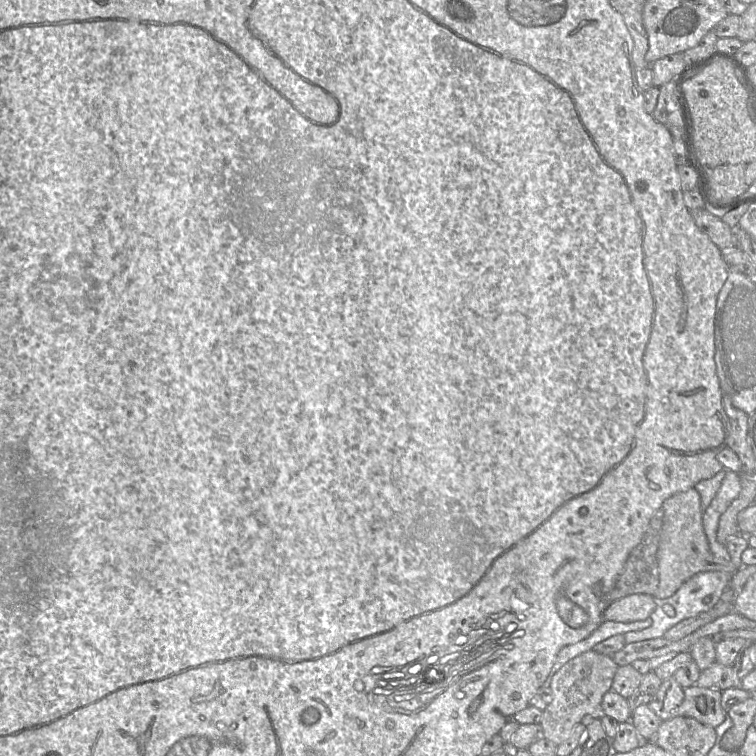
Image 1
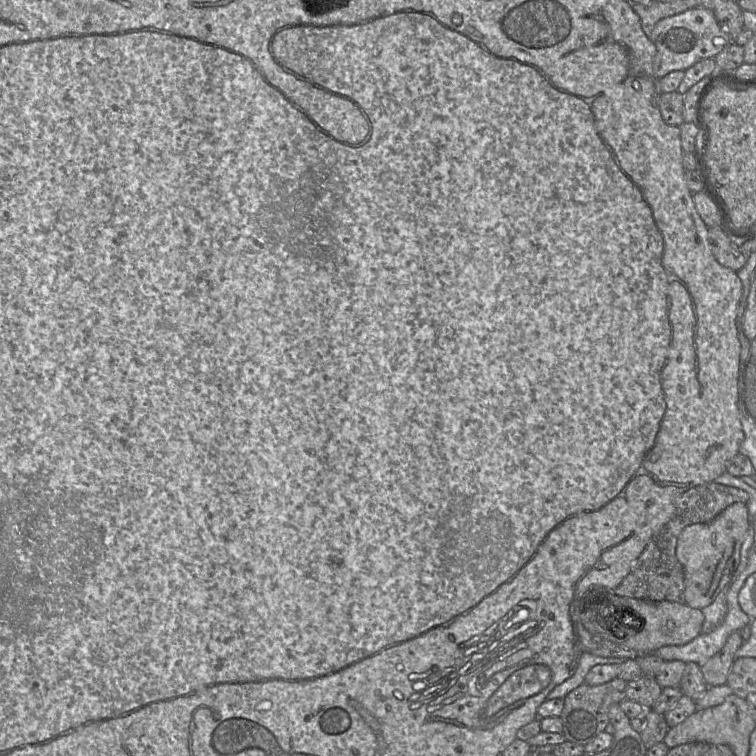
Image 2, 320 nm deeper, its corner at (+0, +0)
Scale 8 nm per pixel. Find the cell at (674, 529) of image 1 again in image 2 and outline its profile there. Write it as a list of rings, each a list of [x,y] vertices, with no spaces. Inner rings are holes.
[[[737,502],[724,509],[712,521],[692,524],[682,530],[677,542],[676,556],[684,571],[686,605],[701,610],[734,582],[735,572],[740,563],[741,546],[748,529],[747,505]]]

